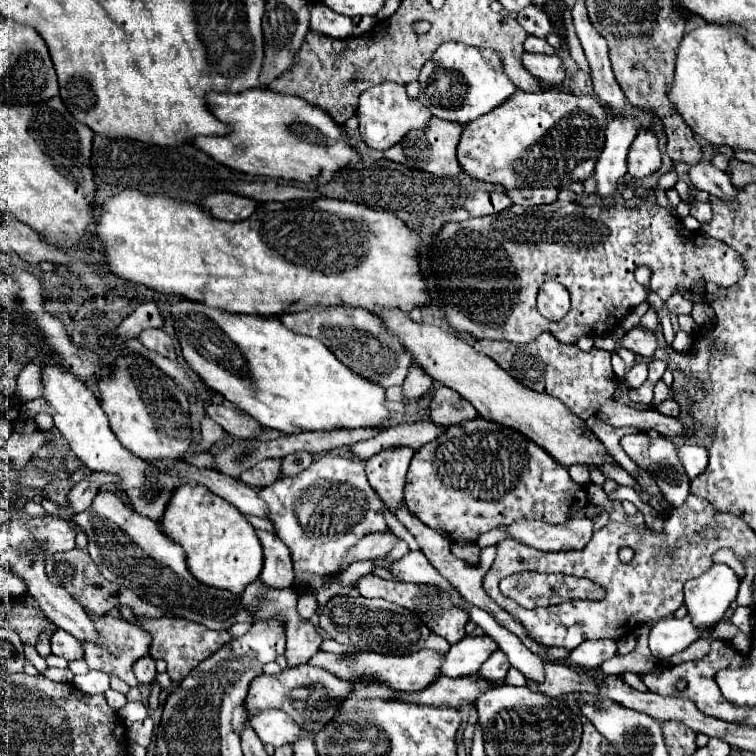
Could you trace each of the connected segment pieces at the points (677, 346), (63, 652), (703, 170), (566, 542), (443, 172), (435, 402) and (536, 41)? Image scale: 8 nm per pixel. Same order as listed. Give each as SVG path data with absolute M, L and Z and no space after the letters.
M677 331L675 333L675 341L673 341L673 349L679 351L679 353L683 353L683 351L689 351L691 349L691 343L693 343L693 339L691 339L689 333Z
M57 629L53 633L53 637L51 637L51 651L53 651L53 655L65 657L67 661L83 659L83 645L81 645L81 641L75 641L75 637L71 637L63 629Z
M709 145L709 149L703 149L703 161L699 161L697 165L691 167L691 181L697 189L707 191L715 197L719 197L721 201L727 201L727 205L731 205L731 201L735 199L735 187L731 185L731 179L727 173L715 169L711 165L711 157L715 155L715 147Z
M569 519L561 525L547 525L543 521L517 521L509 527L513 539L527 543L539 551L575 551L583 549L593 535L593 521Z
M433 117L433 121L425 129L409 131L403 137L405 141L399 141L391 149L387 149L385 157L395 161L395 163L403 163L407 167L413 167L413 169L423 169L423 171L433 173L437 177L457 175L461 169L459 169L455 151L457 151L457 143L461 139L461 131L463 131L463 127L459 123L455 123L455 121L451 123L451 121L443 121L443 119L435 119Z
M439 387L431 399L429 405L429 417L435 425L457 425L469 419L475 419L479 413L475 411L475 407L463 399L457 391L449 389L449 387Z
M529 35L527 41L523 43L523 47L529 51L529 53L545 53L545 55L553 55L553 47L545 41L545 39L539 39L539 37L533 37Z

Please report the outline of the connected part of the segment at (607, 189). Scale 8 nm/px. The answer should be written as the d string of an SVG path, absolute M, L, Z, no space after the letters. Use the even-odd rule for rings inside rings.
M617 115L609 119L605 131L607 141L595 167L597 193L601 197L613 195L617 191L617 181L627 173L627 153L637 131L639 131L639 121L633 117Z

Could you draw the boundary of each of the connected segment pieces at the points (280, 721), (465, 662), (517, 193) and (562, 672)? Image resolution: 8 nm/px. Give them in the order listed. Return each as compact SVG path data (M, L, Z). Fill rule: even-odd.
M277 709L259 711L249 719L249 725L255 729L255 733L265 745L273 747L281 747L287 743L293 745L301 735L301 727L295 725L295 721L287 717L287 713Z
M487 635L463 637L463 641L451 645L451 651L445 655L441 673L447 677L475 675L481 665L489 659L489 655L497 649L499 647L495 645L495 641L491 641L491 637Z
M545 187L545 189L513 189L507 191L511 201L515 205L545 205L545 203L555 203L557 201L557 189Z
M545 663L545 679L535 685L535 681L529 681L527 687L535 689L539 693L547 693L549 697L561 697L567 693L593 693L597 695L597 683L591 675L579 675L577 671L565 667L565 665L557 665L557 663Z

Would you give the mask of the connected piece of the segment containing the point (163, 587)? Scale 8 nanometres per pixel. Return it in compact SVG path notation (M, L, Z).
M99 491L91 507L73 515L73 521L79 523L79 527L87 533L87 549L99 571L109 581L115 581L137 593L143 601L173 611L177 617L203 623L209 629L221 631L229 629L233 623L251 623L251 613L239 603L237 595L199 583L185 565L183 549L165 537L155 521L127 507L119 495Z

